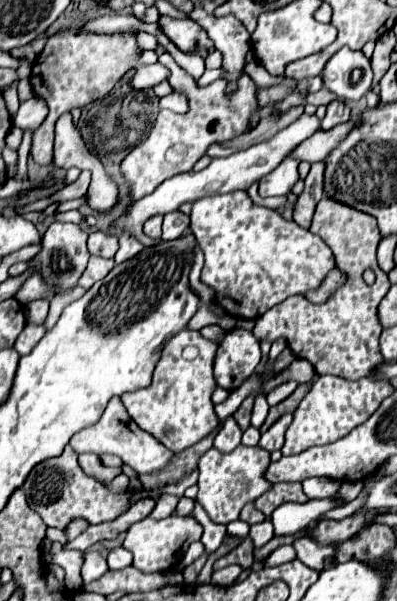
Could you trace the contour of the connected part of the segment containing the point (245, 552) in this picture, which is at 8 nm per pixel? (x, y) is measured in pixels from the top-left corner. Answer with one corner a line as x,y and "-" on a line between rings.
249,537
237,549
233,549
225,557
217,559
215,565
213,565
213,569
223,569
227,565
241,565
243,569
249,569
253,565
253,543
251,543

